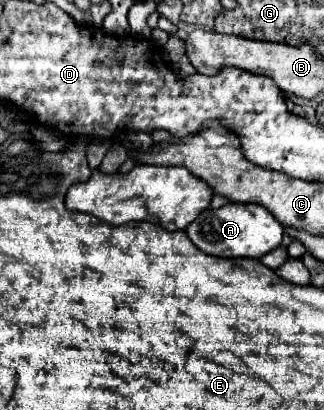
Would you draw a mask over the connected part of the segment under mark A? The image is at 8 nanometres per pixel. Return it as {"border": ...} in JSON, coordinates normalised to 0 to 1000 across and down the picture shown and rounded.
{"border":[[[704,493],[673,512],[630,512],[574,556],[586,585],[636,620],[691,629],[790,629],[802,634],[827,615],[852,610],[870,590],[877,556],[858,537],[815,507],[790,498],[722,498]]]}

